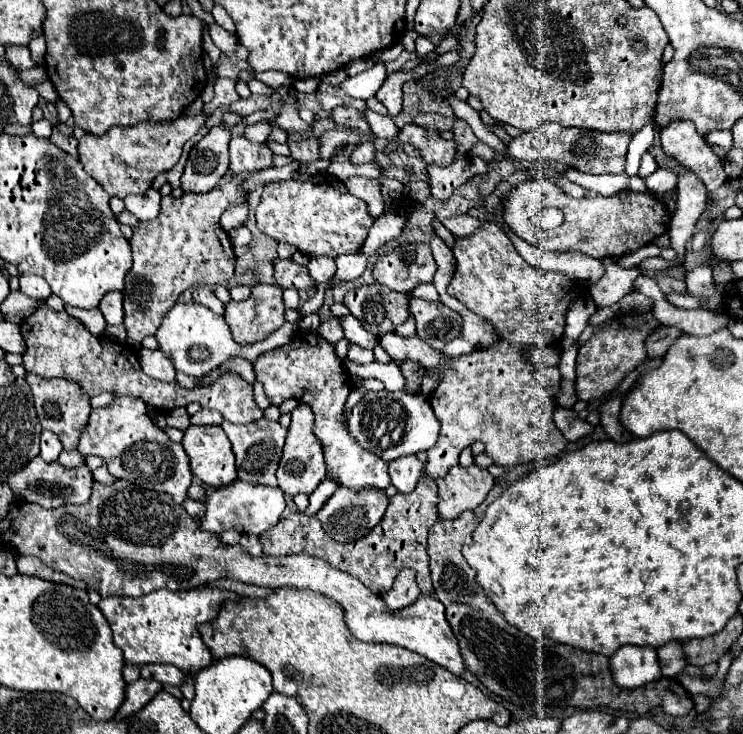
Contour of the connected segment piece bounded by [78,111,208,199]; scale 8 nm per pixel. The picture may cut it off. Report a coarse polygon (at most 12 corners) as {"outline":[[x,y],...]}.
{"outline":[[208,115],[86,133],[80,163],[110,197],[144,195]]}

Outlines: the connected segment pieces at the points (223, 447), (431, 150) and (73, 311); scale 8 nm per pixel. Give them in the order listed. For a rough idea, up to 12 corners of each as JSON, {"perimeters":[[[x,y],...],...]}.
{"perimeters":[[[190,425],[182,447],[192,475],[220,487],[238,479],[222,427]],[[408,123],[398,133],[400,143],[422,151],[426,165],[450,165],[456,143]],[[64,307],[68,315],[84,321],[92,335],[104,335],[106,321],[98,309]]]}

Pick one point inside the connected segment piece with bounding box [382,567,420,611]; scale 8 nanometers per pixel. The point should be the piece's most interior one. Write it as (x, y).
(404, 591)

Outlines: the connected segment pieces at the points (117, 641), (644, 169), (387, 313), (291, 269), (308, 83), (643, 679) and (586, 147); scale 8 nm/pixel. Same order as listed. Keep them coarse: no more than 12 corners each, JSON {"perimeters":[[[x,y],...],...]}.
{"perimeters":[[[198,587],[104,597],[126,665],[196,675],[212,655],[196,631],[234,593]],[[648,152],[641,158],[638,177],[645,179],[658,168]],[[378,283],[350,289],[344,305],[366,331],[394,333],[408,295]],[[276,259],[274,279],[282,289],[316,287],[308,269]],[[317,77],[296,79],[293,86],[302,93],[314,93],[320,85]],[[620,647],[610,657],[618,687],[662,677],[652,647]],[[546,123],[512,139],[508,157],[624,173],[632,135]]]}

